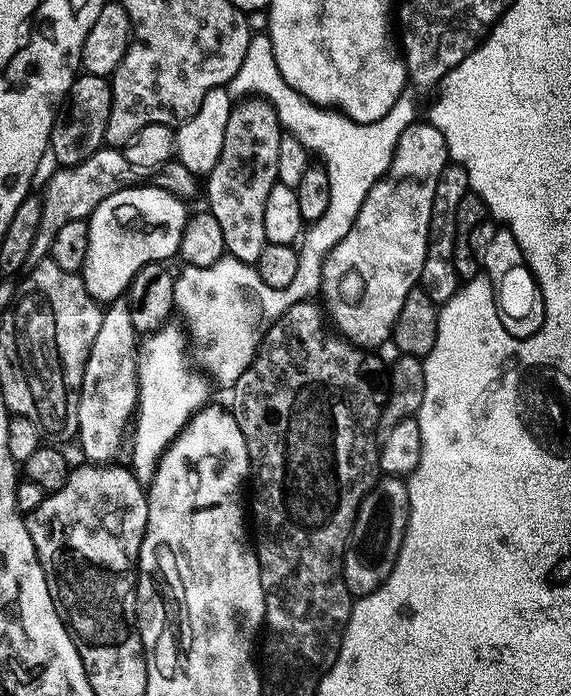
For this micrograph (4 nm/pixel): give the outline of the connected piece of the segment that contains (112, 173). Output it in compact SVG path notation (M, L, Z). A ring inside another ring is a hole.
M103 148L84 159L82 163L65 165L55 169L44 192L41 193L42 215L38 230L34 234L33 245L27 255L26 262L21 268L23 275L28 275L38 262L49 257L52 242L58 231L70 221L87 219L101 202L116 193L116 188L122 190L126 180L126 160L123 151L113 148Z

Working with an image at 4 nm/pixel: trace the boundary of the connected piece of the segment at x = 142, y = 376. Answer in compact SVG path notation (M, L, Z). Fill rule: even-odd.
M169 322L159 331L145 335L138 348L136 373L140 383L140 398L134 413L136 434L132 438L130 467L137 480L145 486L152 483L160 456L168 445L187 426L192 415L209 403L209 383L190 365L185 335L181 325L176 324Z

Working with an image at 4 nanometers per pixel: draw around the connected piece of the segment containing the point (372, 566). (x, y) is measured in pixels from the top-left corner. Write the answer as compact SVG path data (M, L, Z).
M385 475L383 478L377 479L376 485L366 493L364 500L360 503L360 508L356 511L356 524L352 527L352 538L350 541L351 551L347 553L344 561L344 581L353 597L359 598L370 594L374 590L378 590L378 586L382 586L382 582L386 582L386 578L396 561L396 555L400 552L407 525L407 483L398 476Z

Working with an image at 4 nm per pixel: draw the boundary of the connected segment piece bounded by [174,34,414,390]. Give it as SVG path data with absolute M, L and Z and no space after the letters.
M264 34L252 35L250 46L246 46L246 58L242 58L242 66L238 66L238 74L234 74L234 78L226 87L233 98L246 98L253 94L267 100L275 108L285 133L296 136L298 142L302 142L304 147L313 153L320 152L319 159L330 174L330 206L326 210L326 214L322 214L322 218L311 221L305 227L302 239L298 244L298 271L294 273L290 286L264 288L257 296L236 296L236 264L232 264L232 256L227 254L218 262L214 262L214 266L206 266L208 272L188 272L188 276L184 276L184 280L176 276L174 308L177 313L181 312L184 315L182 324L186 329L187 339L190 341L191 359L194 361L195 367L213 385L221 384L224 390L231 389L232 384L238 382L238 378L242 378L242 374L252 365L252 359L260 351L260 344L264 341L264 335L268 333L271 324L279 316L286 314L286 310L290 310L290 306L311 301L312 295L315 297L319 293L322 266L328 257L328 252L334 250L334 246L338 246L338 242L342 242L342 238L346 238L366 194L388 171L402 130L406 130L406 126L413 123L414 120L412 104L408 98L401 98L381 120L369 124L359 124L344 115L343 112L312 104L305 96L298 95L284 81L274 62L272 43Z

